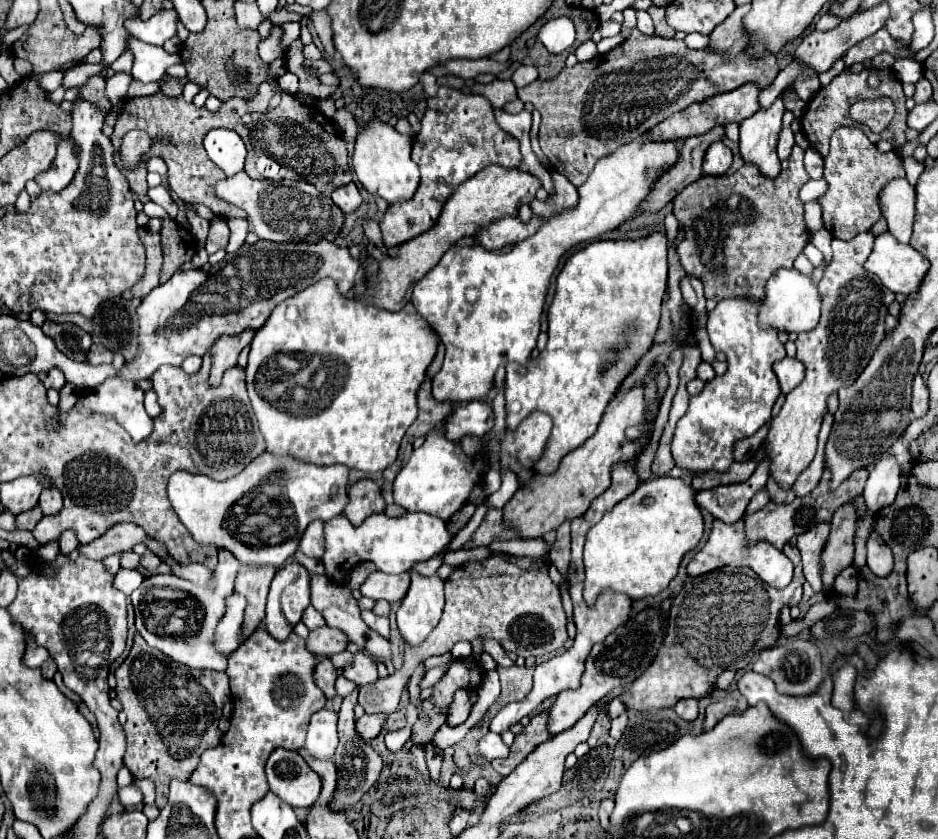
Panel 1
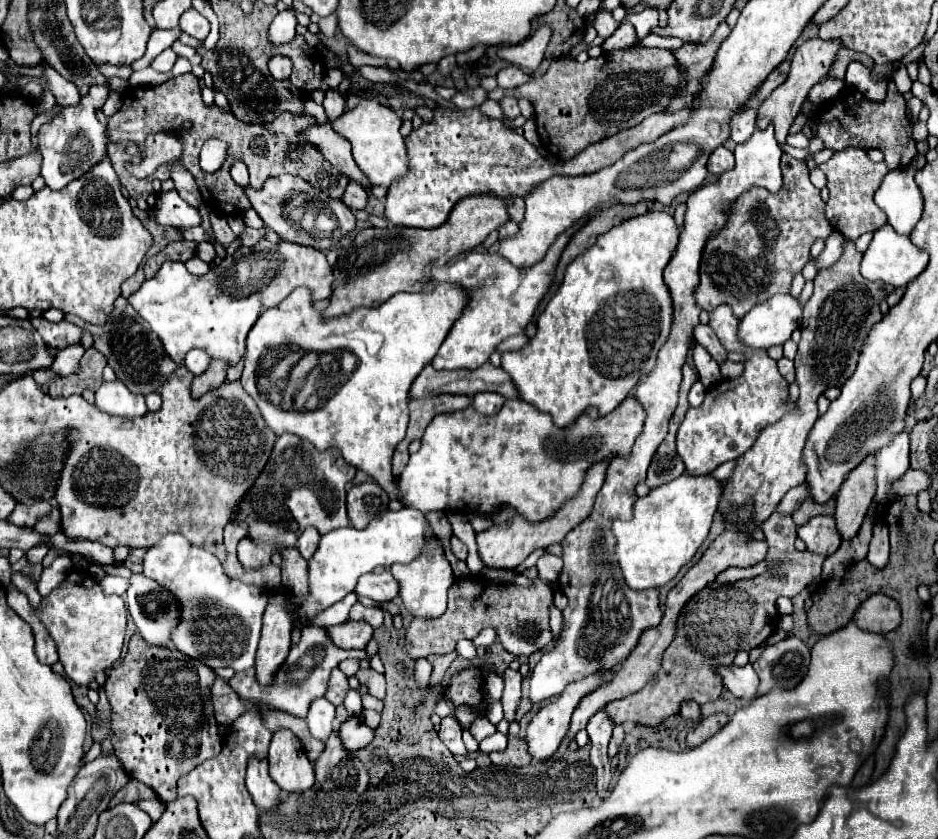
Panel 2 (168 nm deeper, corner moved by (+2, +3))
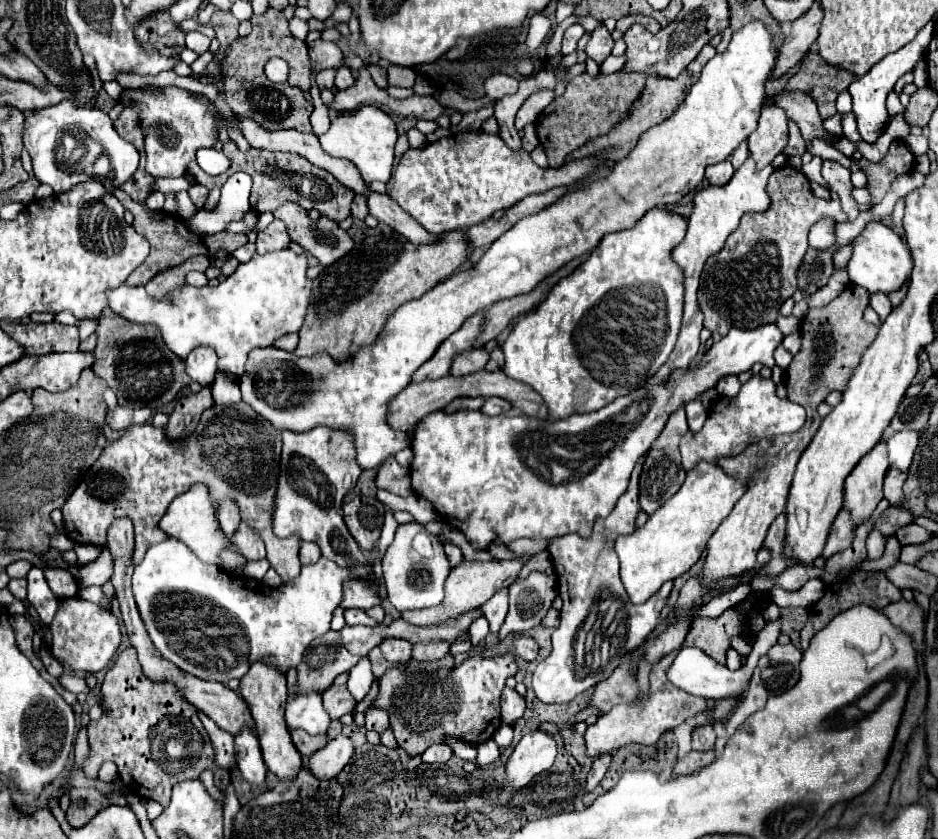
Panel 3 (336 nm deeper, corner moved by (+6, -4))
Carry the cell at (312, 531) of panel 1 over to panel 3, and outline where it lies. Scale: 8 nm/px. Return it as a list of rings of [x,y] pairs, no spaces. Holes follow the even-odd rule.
[[[301,542],[301,550],[299,550],[299,558],[301,558],[301,564],[313,564],[317,562],[321,556],[319,552],[319,546],[313,544],[313,542]]]

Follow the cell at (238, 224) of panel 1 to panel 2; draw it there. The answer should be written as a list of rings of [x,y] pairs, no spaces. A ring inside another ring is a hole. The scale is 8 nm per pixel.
[[[263,227],[263,229],[247,229],[241,235],[241,241],[243,241],[245,247],[255,247],[265,237],[265,233],[267,233],[267,227]]]

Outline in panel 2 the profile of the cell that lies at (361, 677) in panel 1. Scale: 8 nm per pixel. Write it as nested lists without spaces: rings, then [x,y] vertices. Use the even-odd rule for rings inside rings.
[[[359,669],[357,677],[363,685],[369,687],[369,695],[373,695],[375,699],[381,699],[381,701],[385,699],[385,677],[381,673],[375,673],[373,669],[367,669],[367,671]]]

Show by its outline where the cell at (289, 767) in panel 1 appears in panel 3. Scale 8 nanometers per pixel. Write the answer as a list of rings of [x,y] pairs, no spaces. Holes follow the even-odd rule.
[[[257,660],[251,664],[249,672],[241,678],[241,696],[249,704],[251,716],[257,724],[257,736],[261,742],[267,770],[273,772],[281,782],[293,782],[293,778],[297,778],[297,772],[301,770],[301,754],[297,754],[297,748],[293,746],[285,724],[285,706],[289,700],[285,674],[275,666],[271,666],[269,662]]]

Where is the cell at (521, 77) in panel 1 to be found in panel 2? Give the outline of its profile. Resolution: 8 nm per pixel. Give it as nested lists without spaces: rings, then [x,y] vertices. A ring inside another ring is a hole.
[[[509,65],[509,67],[505,67],[505,69],[501,69],[499,73],[497,73],[497,83],[499,83],[499,87],[503,87],[503,89],[509,89],[509,87],[519,87],[519,85],[523,85],[523,83],[527,83],[529,81],[529,75],[527,73],[523,73],[519,67],[515,67],[515,65]]]

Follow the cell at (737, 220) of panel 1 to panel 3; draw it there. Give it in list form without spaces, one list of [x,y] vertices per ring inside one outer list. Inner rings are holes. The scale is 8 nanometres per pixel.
[[[783,166],[771,174],[771,206],[761,214],[747,212],[741,216],[741,224],[727,238],[723,250],[705,262],[701,272],[699,286],[699,306],[705,314],[703,326],[715,334],[725,336],[729,328],[757,328],[767,322],[775,322],[779,316],[781,304],[797,290],[797,270],[801,266],[801,258],[807,252],[807,234],[811,226],[823,218],[833,218],[835,222],[847,222],[847,216],[841,210],[839,200],[823,200],[811,192],[811,184],[807,176],[793,168]]]

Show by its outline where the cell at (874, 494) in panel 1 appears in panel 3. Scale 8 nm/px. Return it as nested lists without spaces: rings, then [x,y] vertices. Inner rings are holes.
[[[901,430],[895,432],[887,440],[887,454],[889,454],[889,466],[901,472],[907,472],[913,460],[913,452],[919,442],[919,432],[915,430]]]

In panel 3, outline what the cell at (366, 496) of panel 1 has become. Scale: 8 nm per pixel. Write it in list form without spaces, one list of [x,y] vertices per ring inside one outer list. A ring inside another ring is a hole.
[[[355,496],[351,502],[343,504],[343,518],[357,540],[361,550],[371,550],[379,540],[381,526],[385,516],[385,504],[377,498],[369,496]]]

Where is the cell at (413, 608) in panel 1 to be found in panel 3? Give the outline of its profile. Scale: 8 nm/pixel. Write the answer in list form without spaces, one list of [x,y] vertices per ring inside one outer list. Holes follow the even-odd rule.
[[[417,522],[401,524],[395,532],[393,544],[387,548],[387,554],[383,558],[383,584],[387,590],[387,598],[399,612],[439,606],[445,596],[443,584],[449,570],[451,570],[451,564],[437,536],[429,534]]]

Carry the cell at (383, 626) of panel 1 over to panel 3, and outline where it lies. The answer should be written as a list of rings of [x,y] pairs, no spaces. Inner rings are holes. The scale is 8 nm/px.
[[[345,610],[347,624],[363,624],[363,626],[375,626],[377,622],[365,614],[365,610]]]

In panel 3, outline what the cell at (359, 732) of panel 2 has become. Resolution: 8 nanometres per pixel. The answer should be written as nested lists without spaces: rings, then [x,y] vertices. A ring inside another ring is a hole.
[[[337,736],[325,744],[325,748],[317,750],[313,756],[305,758],[307,768],[317,776],[317,778],[335,778],[343,766],[349,762],[353,756],[353,742],[349,736]]]

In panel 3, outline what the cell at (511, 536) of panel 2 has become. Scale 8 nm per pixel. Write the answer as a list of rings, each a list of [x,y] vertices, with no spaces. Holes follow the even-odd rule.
[[[517,556],[511,560],[487,560],[487,562],[479,562],[479,560],[463,560],[459,566],[455,566],[445,582],[445,600],[441,606],[437,608],[429,608],[429,610],[419,610],[419,612],[405,612],[401,614],[407,622],[417,624],[417,626],[425,626],[425,624],[437,624],[441,618],[453,618],[457,614],[465,614],[473,608],[479,608],[481,604],[485,604],[495,590],[511,586],[517,576],[521,566],[529,560],[529,556]]]

